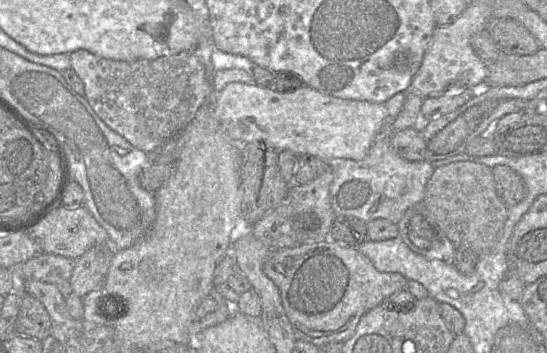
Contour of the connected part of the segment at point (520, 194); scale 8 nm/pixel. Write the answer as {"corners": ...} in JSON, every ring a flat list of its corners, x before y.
{"corners":[[496,165,492,168,492,173,497,195,507,208,526,197,527,185,518,172,506,165]]}

